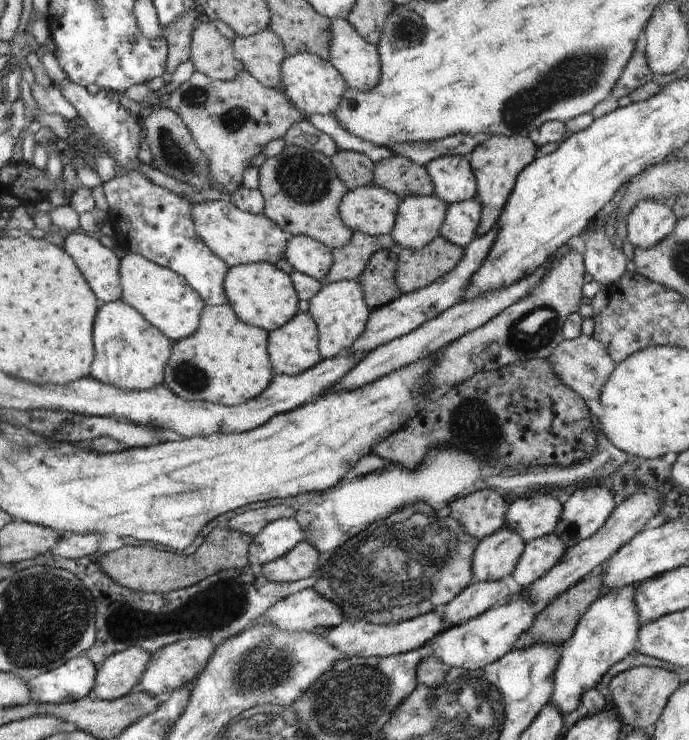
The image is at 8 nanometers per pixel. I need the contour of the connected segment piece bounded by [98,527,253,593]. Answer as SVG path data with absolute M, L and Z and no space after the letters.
M216 527L206 536L204 542L194 554L182 555L181 552L169 552L145 545L126 545L115 549L100 558L100 568L106 572L116 584L136 592L166 593L188 588L203 578L230 568L244 568L249 564L249 546L252 536L236 530Z

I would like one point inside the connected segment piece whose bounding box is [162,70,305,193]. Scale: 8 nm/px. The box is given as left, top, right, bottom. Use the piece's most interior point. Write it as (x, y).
(231, 121)

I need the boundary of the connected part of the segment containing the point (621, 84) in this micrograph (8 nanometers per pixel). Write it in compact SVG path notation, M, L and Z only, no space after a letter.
M634 52L611 94L616 100L619 100L622 96L630 95L634 90L652 80L652 76L653 72L648 66L646 54Z

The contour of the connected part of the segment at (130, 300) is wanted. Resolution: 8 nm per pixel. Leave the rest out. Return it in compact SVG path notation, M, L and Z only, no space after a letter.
M126 253L119 264L120 300L135 308L146 322L158 328L173 343L192 336L200 324L205 302L182 276L170 268L154 264L142 255Z

